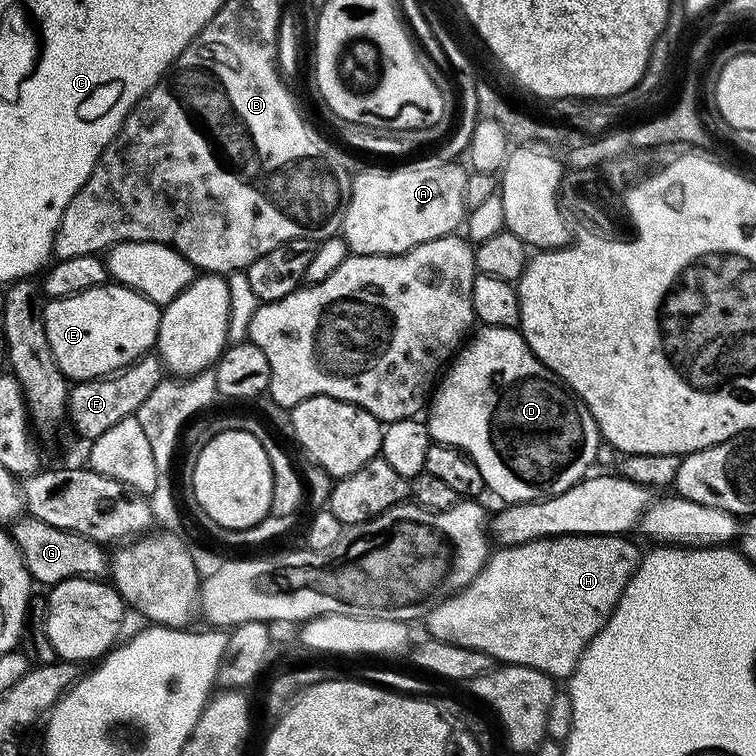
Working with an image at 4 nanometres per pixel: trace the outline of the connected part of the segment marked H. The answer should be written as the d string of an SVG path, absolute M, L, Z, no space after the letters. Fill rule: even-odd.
M620 534L546 536L543 540L509 544L497 549L489 555L474 582L427 612L427 635L454 646L482 650L482 654L491 656L501 665L521 664L553 678L571 677L586 646L602 630L602 626L606 626L616 603L631 582L642 559L641 549L636 549L628 538Z

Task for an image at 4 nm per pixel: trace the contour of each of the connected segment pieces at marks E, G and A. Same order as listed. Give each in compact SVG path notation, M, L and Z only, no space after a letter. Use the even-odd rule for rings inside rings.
M109 282L97 288L82 290L82 294L48 300L44 306L46 338L50 342L50 350L54 350L54 358L62 374L69 381L93 380L99 376L110 376L127 364L133 364L139 356L151 353L158 338L160 313L158 305L153 300L147 300L142 293L126 288L123 284Z
M21 516L11 525L10 535L19 547L29 576L37 585L51 586L60 584L63 580L100 578L109 571L109 553L95 540L66 530L58 530L58 526L50 526L33 516Z
M463 163L460 164L424 164L421 168L368 168L365 172L356 172L352 178L352 193L350 202L346 206L342 235L348 243L349 253L357 256L397 256L403 252L409 252L414 246L430 242L434 238L451 236L457 231L456 227L463 225L466 220L466 182L468 181L469 169Z

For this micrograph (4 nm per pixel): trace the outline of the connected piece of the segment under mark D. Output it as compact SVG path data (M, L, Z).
M481 327L467 341L466 346L461 347L455 353L454 359L447 365L446 371L439 377L438 383L430 397L430 403L426 408L426 423L428 434L433 441L438 444L452 444L456 448L462 449L482 470L484 487L490 493L493 492L498 499L504 500L505 505L525 504L537 498L547 498L557 496L566 490L573 488L578 481L585 479L589 475L592 463L596 460L596 455L600 452L602 437L590 410L580 401L579 396L568 387L564 381L558 379L549 368L530 350L530 346L524 341L523 336L515 328L485 328Z

